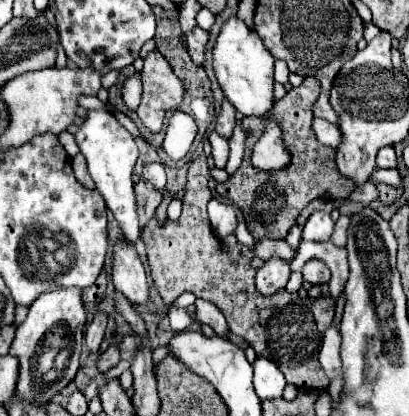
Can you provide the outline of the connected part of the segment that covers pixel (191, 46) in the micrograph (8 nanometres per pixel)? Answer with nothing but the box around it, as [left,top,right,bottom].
[186,27,208,65]

